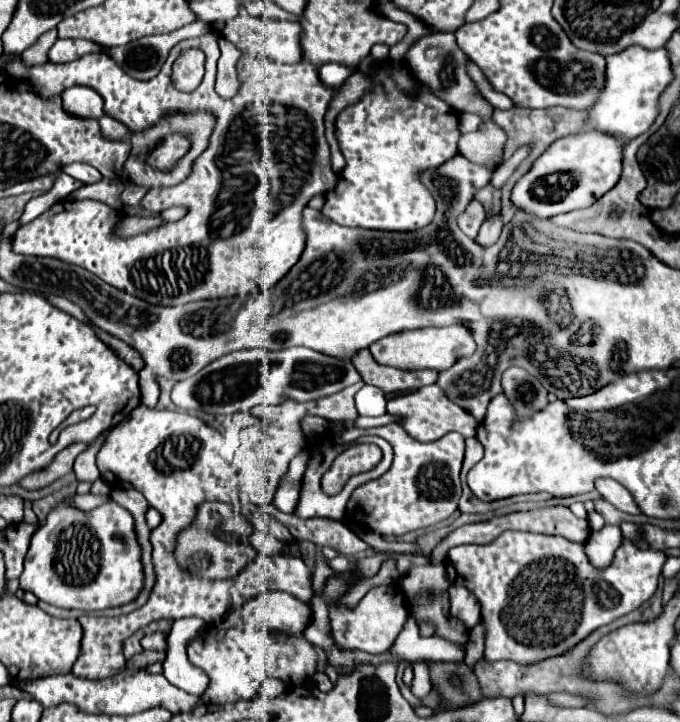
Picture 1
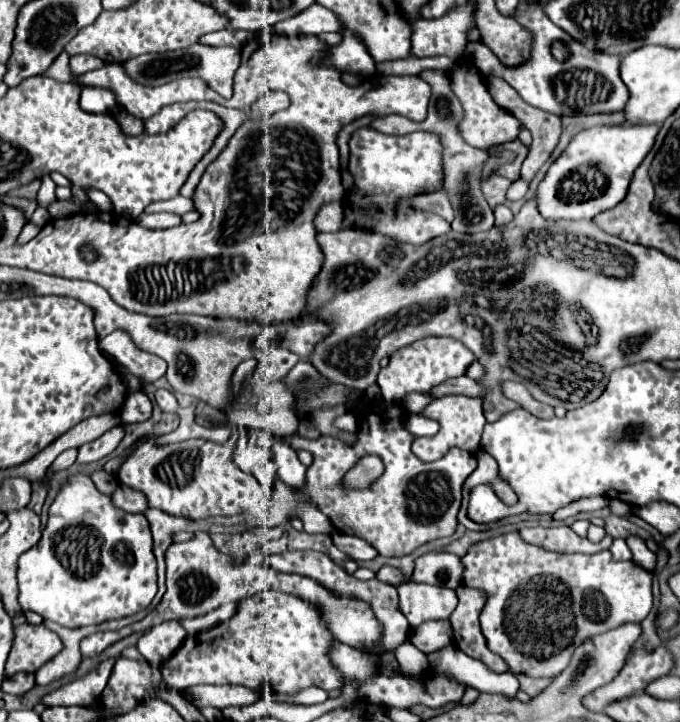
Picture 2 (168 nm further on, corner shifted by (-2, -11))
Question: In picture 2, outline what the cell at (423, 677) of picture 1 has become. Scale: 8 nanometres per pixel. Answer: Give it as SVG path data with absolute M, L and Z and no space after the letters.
M409 641L395 647L393 655L405 675L421 677L421 673L425 673L425 669L427 669L427 657L423 653L419 653Z

